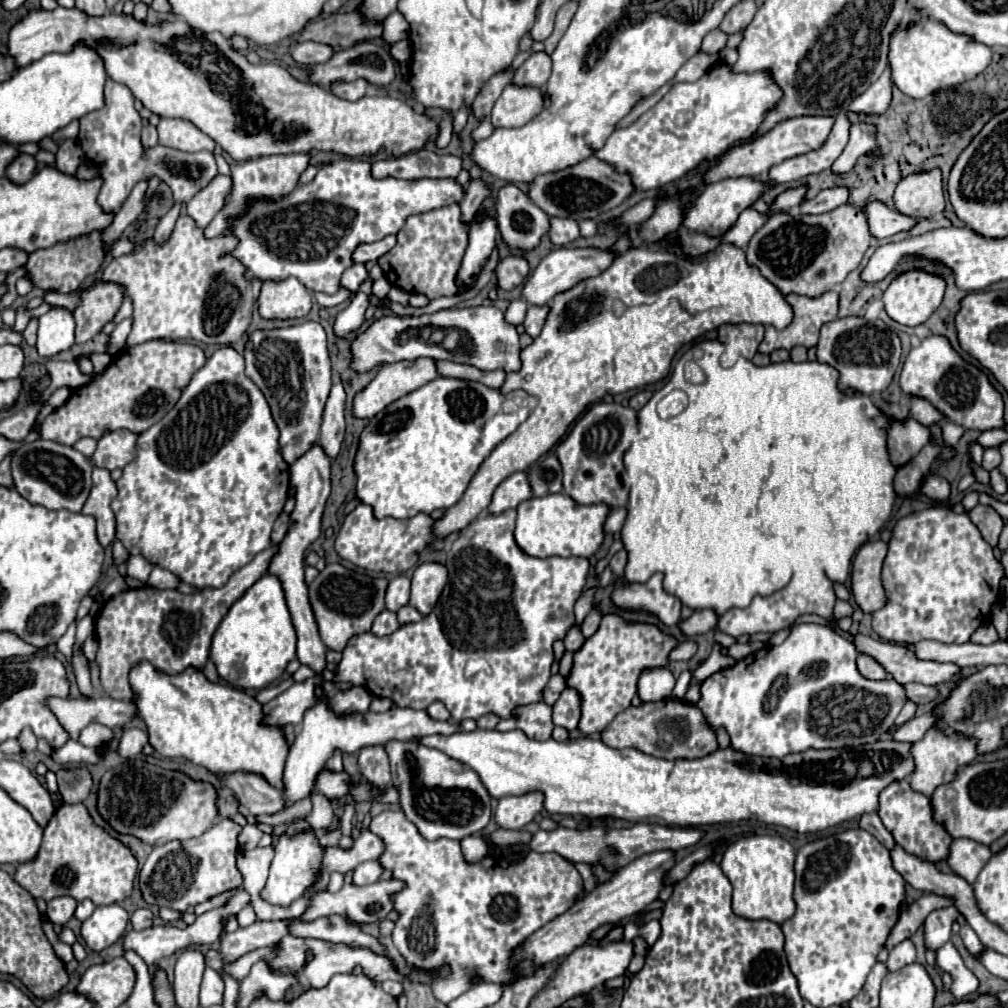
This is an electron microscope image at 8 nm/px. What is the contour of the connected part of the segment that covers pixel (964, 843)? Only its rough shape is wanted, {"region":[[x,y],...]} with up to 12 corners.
{"region":[[954,840],[948,864],[969,883],[992,856],[974,840]]}

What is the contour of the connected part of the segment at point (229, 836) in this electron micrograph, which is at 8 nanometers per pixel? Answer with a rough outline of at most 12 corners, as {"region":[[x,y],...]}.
{"region":[[240,824],[156,846],[140,870],[154,906],[184,912],[242,888]]}

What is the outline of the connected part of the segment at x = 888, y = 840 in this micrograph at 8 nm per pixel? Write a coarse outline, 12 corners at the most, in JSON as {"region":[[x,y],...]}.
{"region":[[864,814],[860,828],[876,836],[886,848],[894,846],[892,834],[878,814]]}

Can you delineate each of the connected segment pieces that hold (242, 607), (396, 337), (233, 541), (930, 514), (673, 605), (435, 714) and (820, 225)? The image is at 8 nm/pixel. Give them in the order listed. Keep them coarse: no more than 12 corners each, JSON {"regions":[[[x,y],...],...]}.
{"regions":[[[264,574],[214,632],[210,660],[260,690],[296,658],[280,580]],[[496,306],[382,316],[350,342],[356,374],[416,360],[520,370]],[[222,346],[138,436],[132,556],[218,588],[270,546],[288,464]],[[968,514],[896,522],[882,640],[962,644],[1002,598]],[[620,582],[616,606],[648,610],[666,626],[680,620],[682,602],[662,588],[646,584]],[[432,702],[426,712],[434,720],[450,720],[442,702]],[[862,208],[774,214],[744,248],[782,294],[822,296],[870,246]]]}

